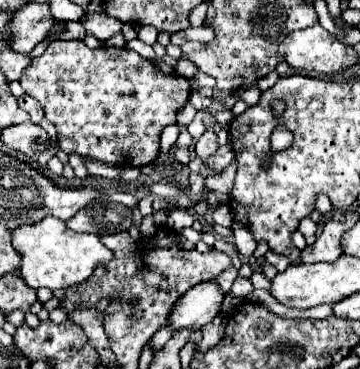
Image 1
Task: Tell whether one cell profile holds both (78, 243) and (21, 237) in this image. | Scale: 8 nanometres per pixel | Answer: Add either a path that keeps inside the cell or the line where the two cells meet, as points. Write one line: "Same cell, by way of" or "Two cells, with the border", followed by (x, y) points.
Same cell, by way of (49, 246)

